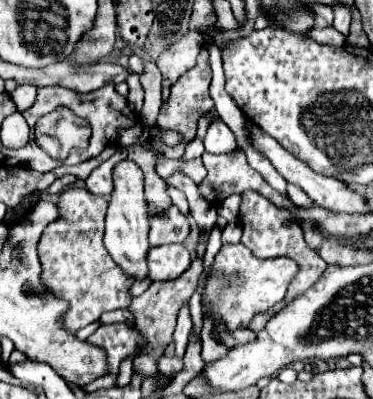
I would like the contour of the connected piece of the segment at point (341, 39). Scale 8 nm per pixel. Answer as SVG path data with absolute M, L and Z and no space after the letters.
M325 26L325 28L311 28L311 30L307 30L307 34L305 34L305 36L307 36L309 40L319 42L319 44L335 46L335 48L345 46L345 42L347 42L347 36L345 36L345 34L341 34L341 32L337 32L333 26Z

